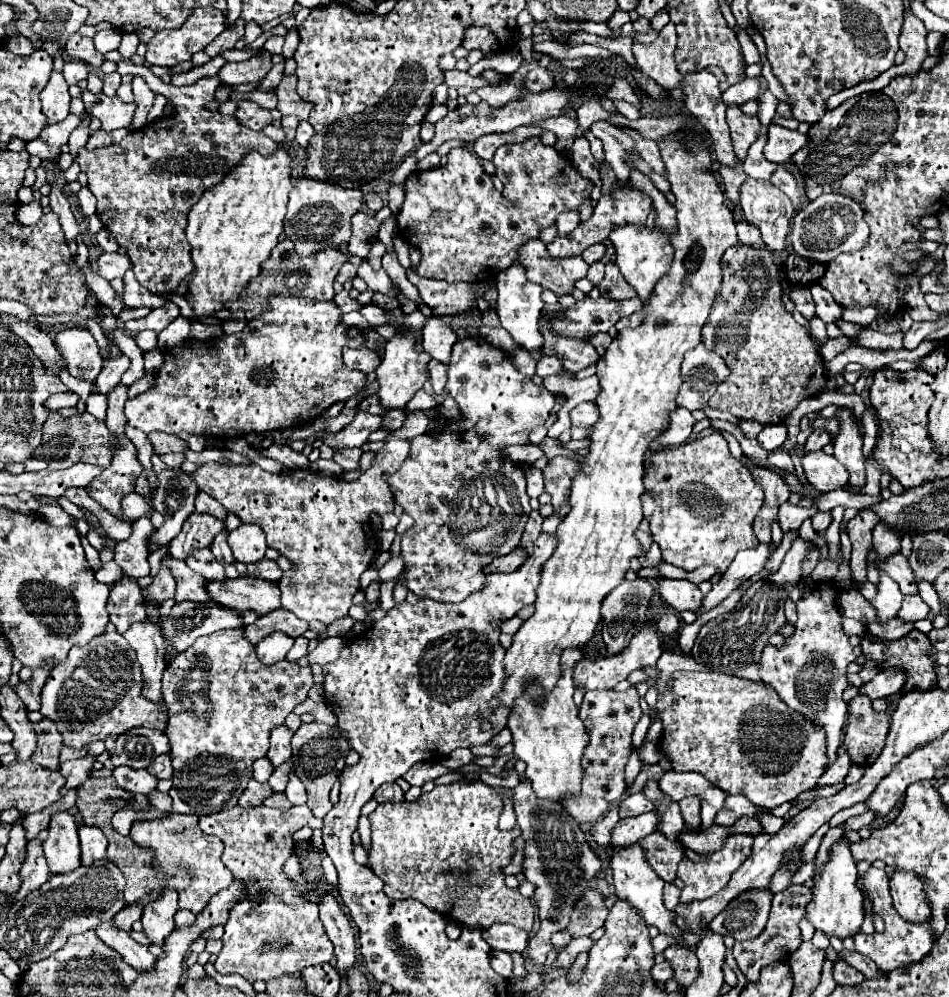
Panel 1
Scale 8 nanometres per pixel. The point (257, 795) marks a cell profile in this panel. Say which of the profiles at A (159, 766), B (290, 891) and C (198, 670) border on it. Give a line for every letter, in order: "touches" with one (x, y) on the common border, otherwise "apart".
A: apart
B: touches (250, 807)
C: touches (245, 790)

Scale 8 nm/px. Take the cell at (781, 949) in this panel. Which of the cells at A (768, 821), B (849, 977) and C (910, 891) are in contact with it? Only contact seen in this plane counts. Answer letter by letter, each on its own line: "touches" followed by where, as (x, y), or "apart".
A: apart
B: apart
C: apart

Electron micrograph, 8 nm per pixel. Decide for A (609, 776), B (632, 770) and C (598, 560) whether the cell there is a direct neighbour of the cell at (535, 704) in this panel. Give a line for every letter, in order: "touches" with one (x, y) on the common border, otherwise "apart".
A: touches (584, 747)
B: apart
C: touches (540, 683)

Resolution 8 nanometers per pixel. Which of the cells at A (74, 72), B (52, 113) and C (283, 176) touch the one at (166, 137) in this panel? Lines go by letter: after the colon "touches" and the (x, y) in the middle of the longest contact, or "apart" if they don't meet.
A: apart
B: apart
C: touches (212, 187)

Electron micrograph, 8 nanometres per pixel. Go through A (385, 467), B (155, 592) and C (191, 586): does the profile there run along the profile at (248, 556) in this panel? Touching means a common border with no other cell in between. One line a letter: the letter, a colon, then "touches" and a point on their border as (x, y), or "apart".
A: touches (261, 529)
B: apart
C: apart

